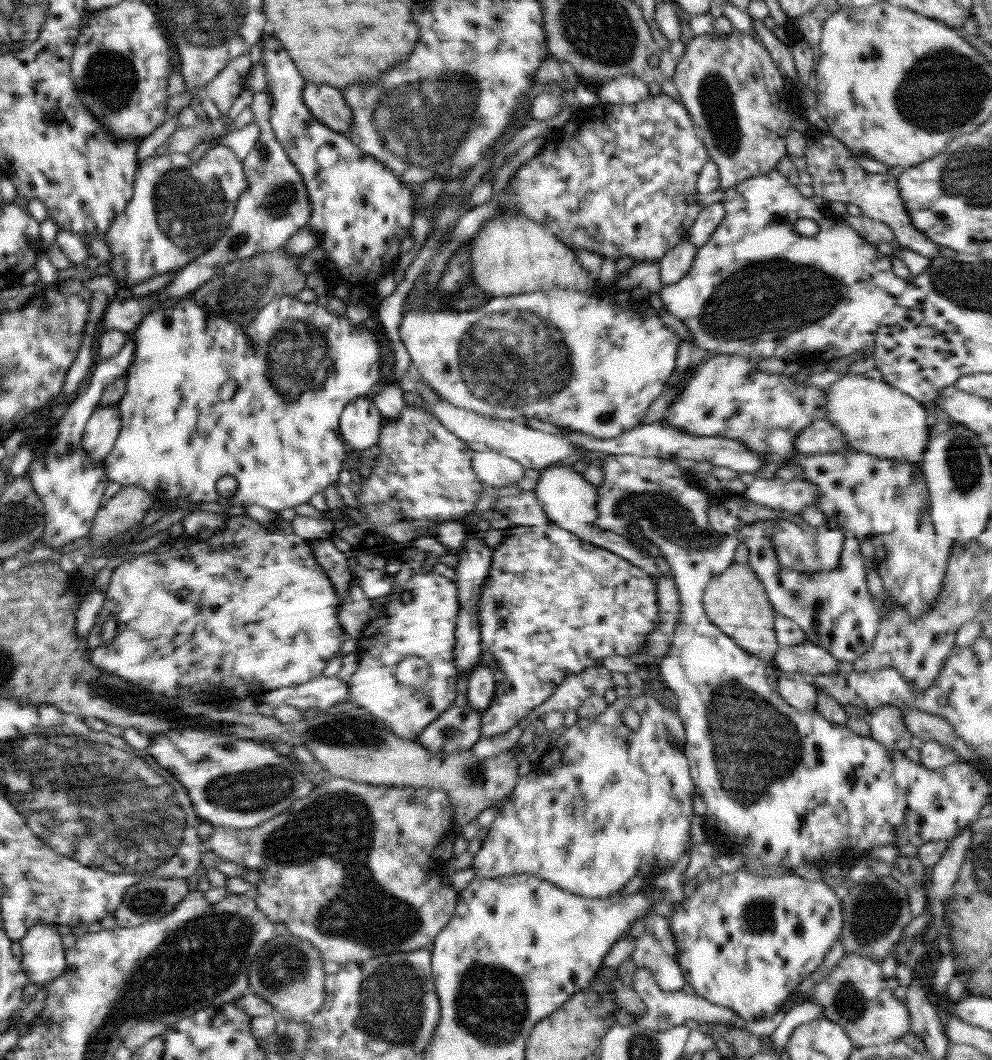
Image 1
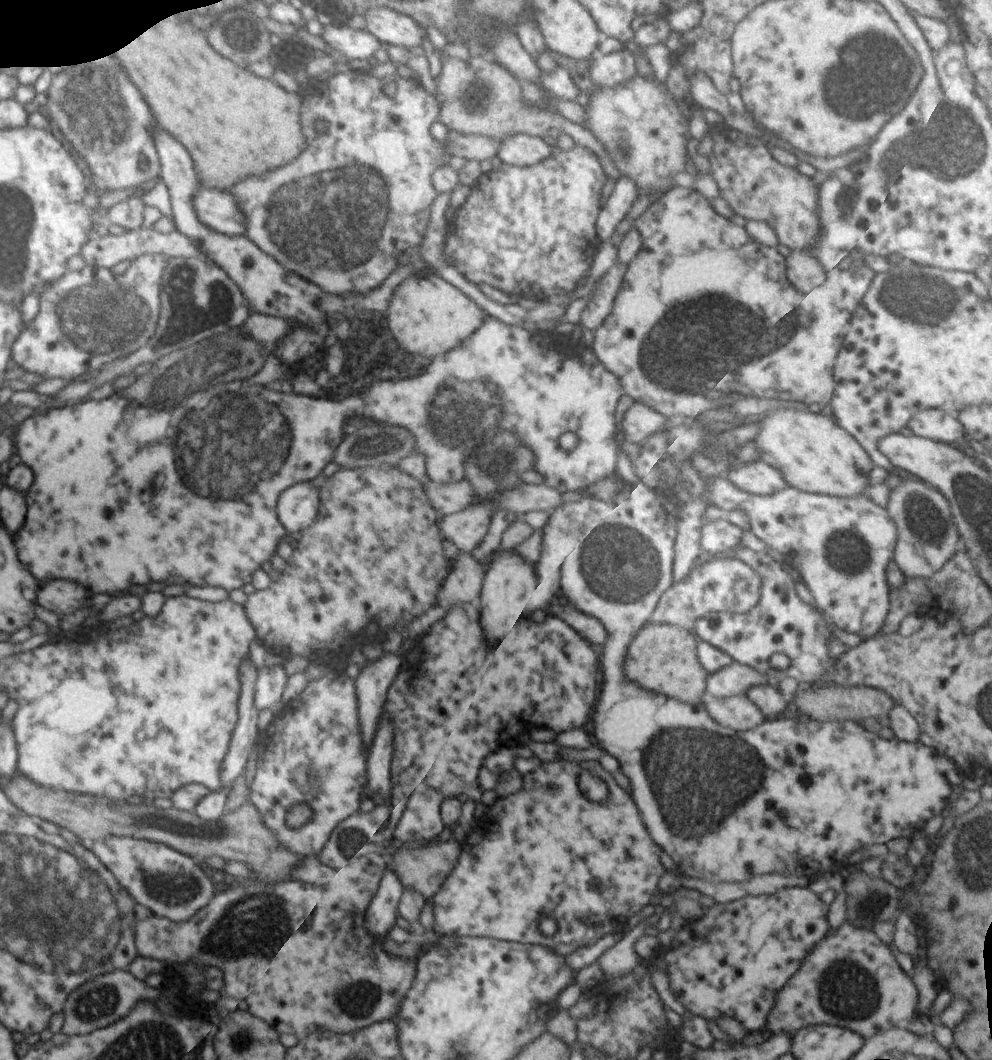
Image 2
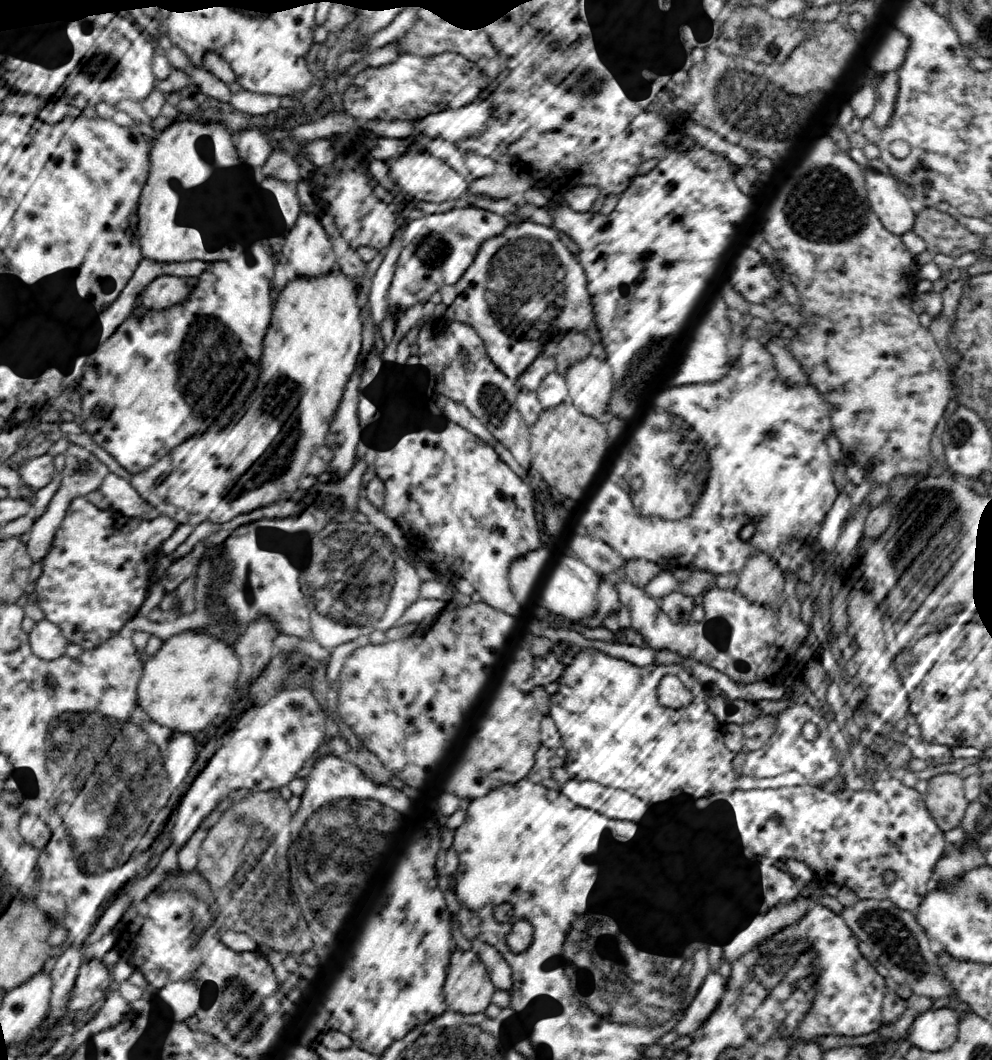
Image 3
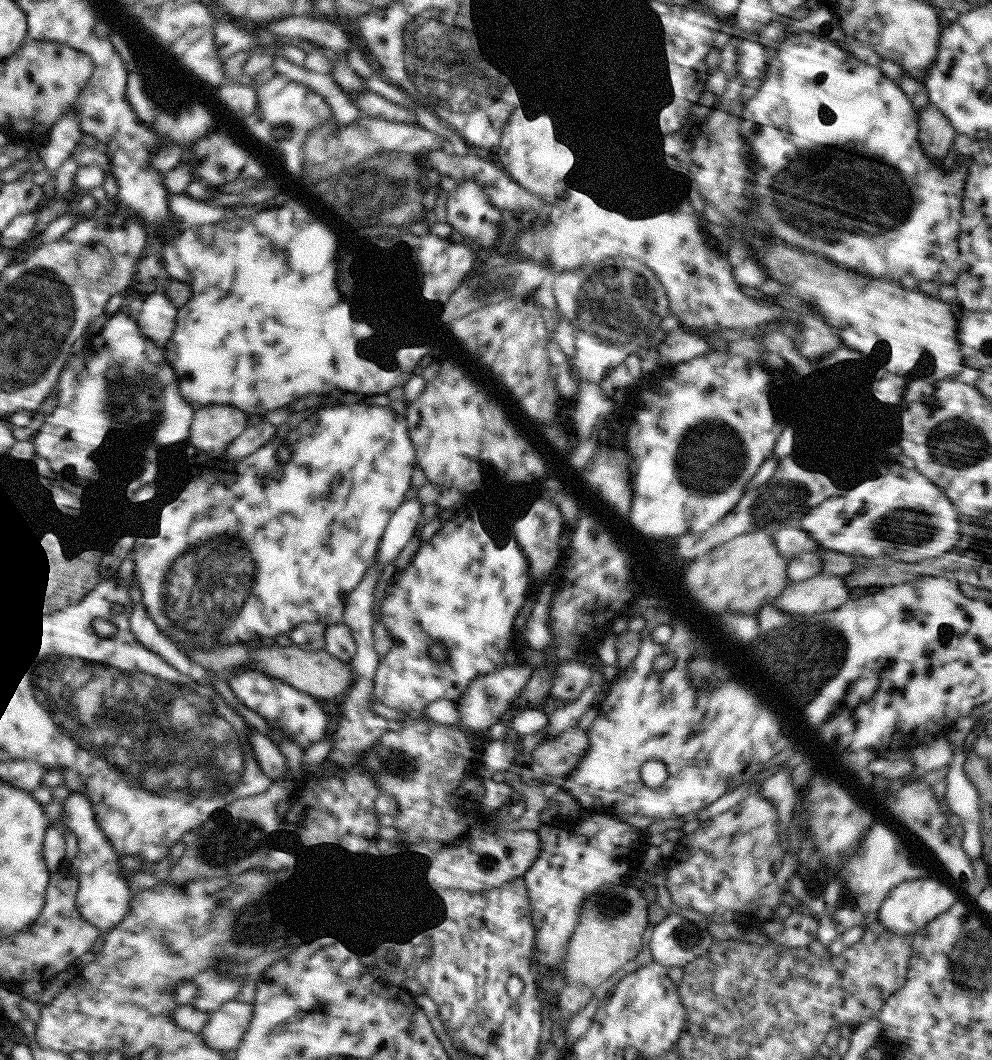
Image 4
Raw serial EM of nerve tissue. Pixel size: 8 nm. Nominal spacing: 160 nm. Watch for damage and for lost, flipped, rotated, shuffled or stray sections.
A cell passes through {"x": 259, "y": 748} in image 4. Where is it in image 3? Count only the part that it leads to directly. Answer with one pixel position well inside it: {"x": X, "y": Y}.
{"x": 749, "y": 935}

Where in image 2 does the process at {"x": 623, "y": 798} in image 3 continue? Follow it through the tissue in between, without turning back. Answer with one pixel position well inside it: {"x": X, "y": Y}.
{"x": 271, "y": 680}

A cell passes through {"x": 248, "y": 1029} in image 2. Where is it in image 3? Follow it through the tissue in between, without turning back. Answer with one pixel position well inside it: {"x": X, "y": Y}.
{"x": 946, "y": 800}

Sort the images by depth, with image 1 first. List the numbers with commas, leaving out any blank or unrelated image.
1, 2, 4, 3

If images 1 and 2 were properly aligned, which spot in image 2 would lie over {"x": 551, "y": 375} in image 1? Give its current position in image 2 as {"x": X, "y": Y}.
{"x": 509, "y": 416}

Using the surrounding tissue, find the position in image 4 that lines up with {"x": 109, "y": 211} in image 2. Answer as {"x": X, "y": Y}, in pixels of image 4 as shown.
{"x": 240, "y": 62}

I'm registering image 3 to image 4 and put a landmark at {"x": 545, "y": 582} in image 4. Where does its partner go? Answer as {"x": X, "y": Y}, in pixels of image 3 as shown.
{"x": 602, "y": 645}

